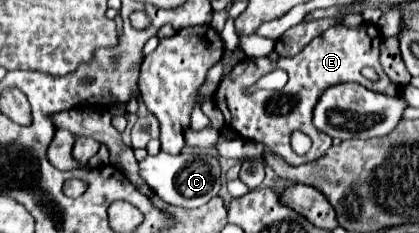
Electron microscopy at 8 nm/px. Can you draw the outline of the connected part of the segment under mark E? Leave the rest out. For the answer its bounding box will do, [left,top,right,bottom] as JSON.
[216,23,398,165]

